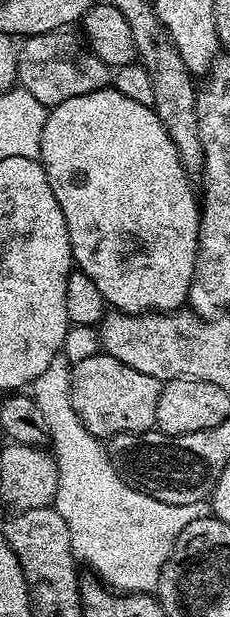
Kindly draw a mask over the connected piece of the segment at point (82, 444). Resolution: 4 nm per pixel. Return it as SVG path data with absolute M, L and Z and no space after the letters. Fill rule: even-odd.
M60 352L53 360L49 360L49 368L37 376L29 387L29 393L35 399L37 408L41 408L45 419L45 428L49 439L49 450L59 469L57 496L53 503L55 510L65 520L71 537L71 547L76 559L84 567L88 566L90 573L98 578L104 586L124 594L151 594L158 587L161 568L165 560L173 552L181 532L193 524L193 520L206 518L209 506L206 501L196 502L193 506L181 504L165 504L137 488L133 488L117 472L107 454L106 445L81 424L77 412L73 408L71 395L72 359L66 358L66 353Z

